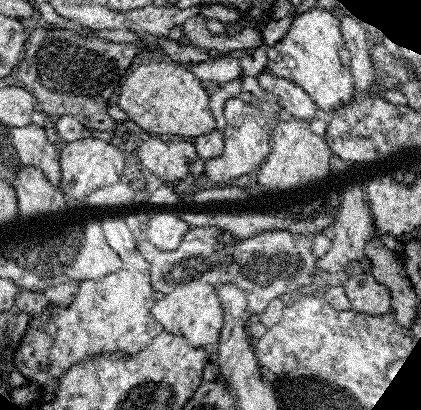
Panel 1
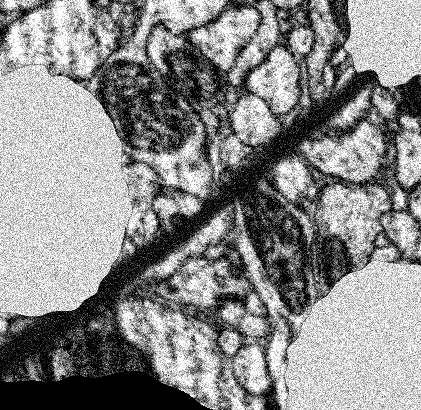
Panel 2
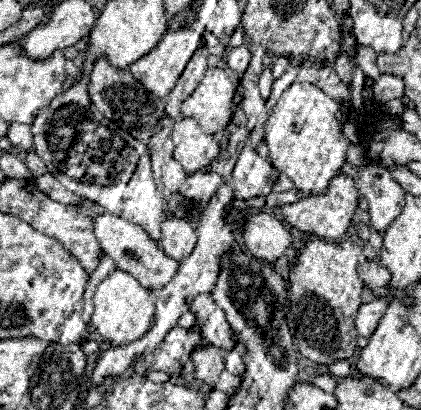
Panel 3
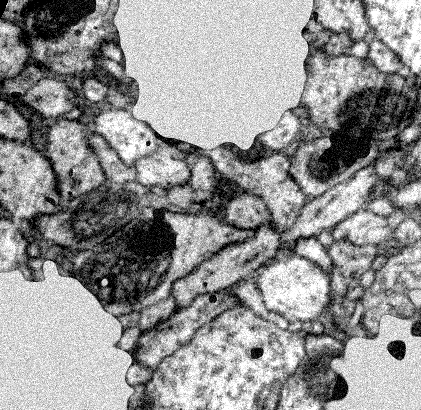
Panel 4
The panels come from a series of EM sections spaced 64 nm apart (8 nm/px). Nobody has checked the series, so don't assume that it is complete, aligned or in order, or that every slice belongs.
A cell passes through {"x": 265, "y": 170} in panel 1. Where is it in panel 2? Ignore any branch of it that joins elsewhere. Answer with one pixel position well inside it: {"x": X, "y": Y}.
{"x": 348, "y": 218}

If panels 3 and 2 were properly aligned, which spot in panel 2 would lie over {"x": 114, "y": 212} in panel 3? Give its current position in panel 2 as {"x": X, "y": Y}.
{"x": 167, "y": 178}

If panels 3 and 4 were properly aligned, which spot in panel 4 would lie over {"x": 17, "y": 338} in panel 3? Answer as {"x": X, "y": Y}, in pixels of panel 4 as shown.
{"x": 284, "y": 397}

